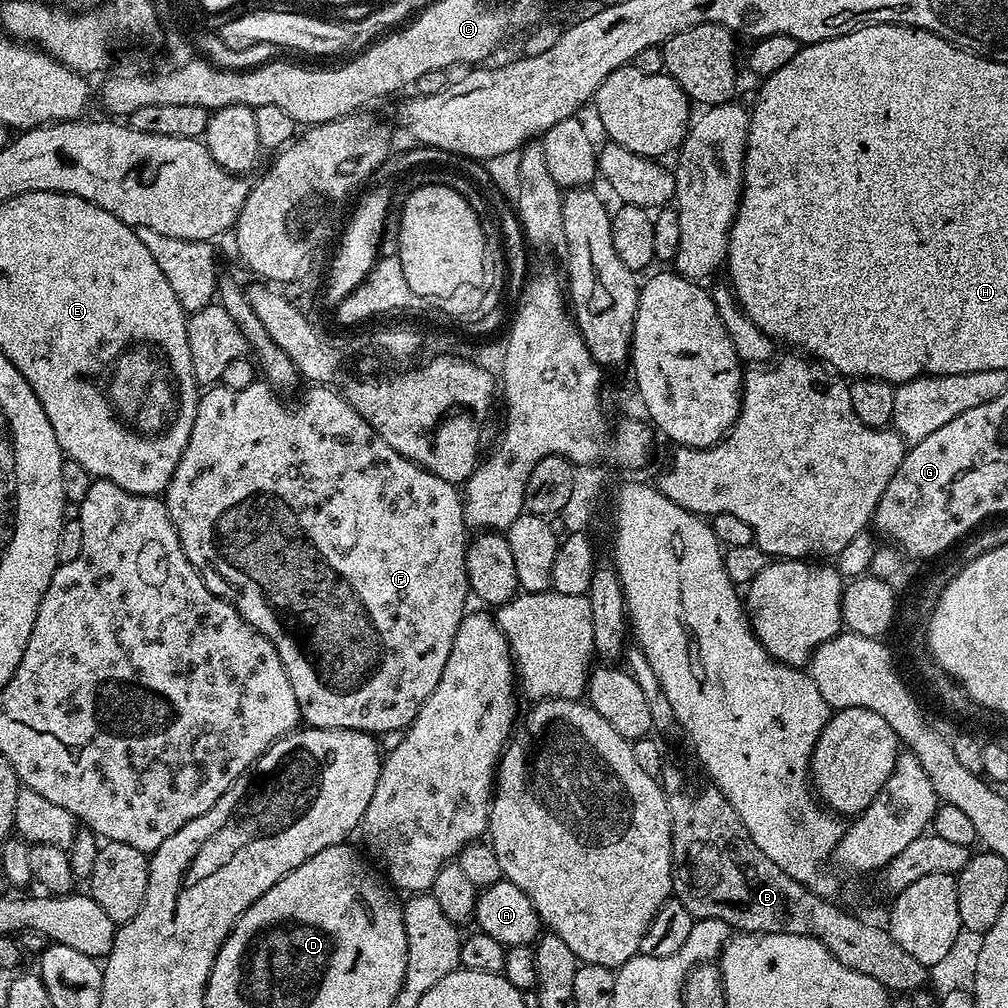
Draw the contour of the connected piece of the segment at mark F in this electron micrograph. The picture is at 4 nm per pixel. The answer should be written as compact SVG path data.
M263 382L246 386L246 390L230 390L223 386L209 387L200 397L200 405L194 418L194 430L190 432L190 442L186 442L186 450L174 470L172 480L163 493L162 499L164 505L168 508L170 518L174 522L186 558L196 567L198 574L206 582L208 589L216 596L220 596L226 602L234 605L238 610L238 614L242 614L244 621L250 626L254 626L254 630L261 632L272 643L274 650L278 650L278 658L282 658L282 666L286 666L286 678L290 678L290 686L294 686L294 698L298 698L300 715L307 727L362 730L373 734L400 732L407 729L408 725L414 722L414 718L418 714L418 710L422 710L426 698L430 698L430 694L434 694L434 686L438 686L438 678L442 678L442 670L446 667L446 658L450 658L450 646L454 646L454 634L458 634L458 626L462 622L464 615L466 615L466 609L469 607L467 604L468 600L470 601L470 589L468 586L466 557L468 557L470 529L464 522L462 492L457 485L438 478L432 472L427 472L426 469L420 467L419 464L400 456L398 450L394 450L390 446L390 442L386 442L377 434L374 426L370 426L370 422L366 422L366 418L362 418L362 414L358 414L358 410L354 410L354 406L350 406L344 401L344 397L339 391L331 392L331 387L328 386L312 386L309 389L309 392L304 396L304 400L298 401L293 408L287 408L280 401L283 399L276 391L269 384Z

